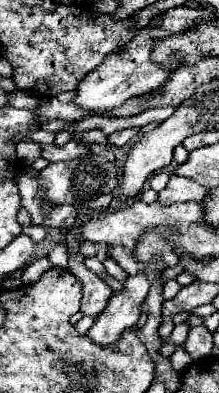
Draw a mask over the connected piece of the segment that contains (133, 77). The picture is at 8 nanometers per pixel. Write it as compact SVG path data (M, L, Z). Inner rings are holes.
M150 27L142 29L128 45L124 45L118 53L110 53L100 67L96 67L90 75L86 75L78 89L76 89L76 99L74 103L86 109L88 113L104 113L112 111L114 107L120 107L126 99L136 97L136 95L146 95L154 89L158 89L166 79L170 77L170 71L164 71L156 63L152 63L150 53L152 53L152 43L154 39L150 37Z

